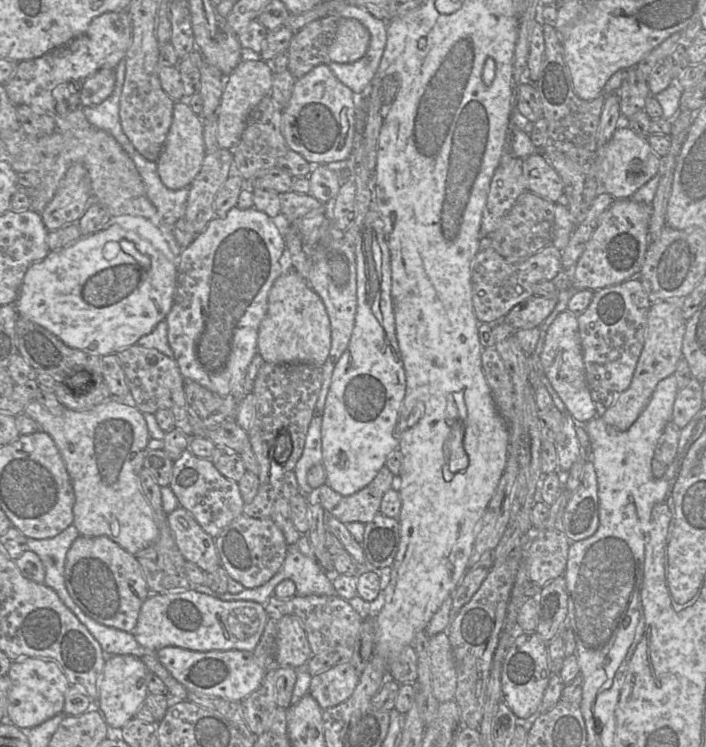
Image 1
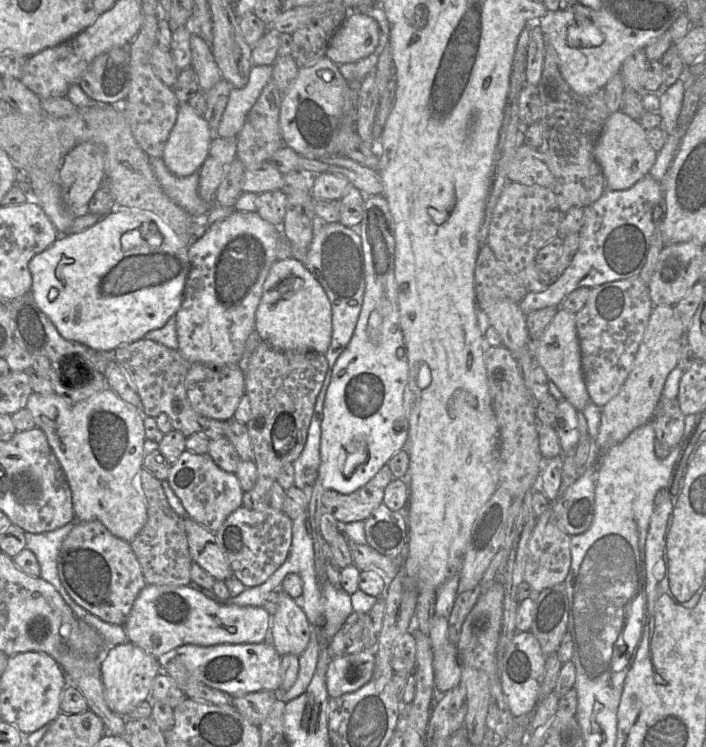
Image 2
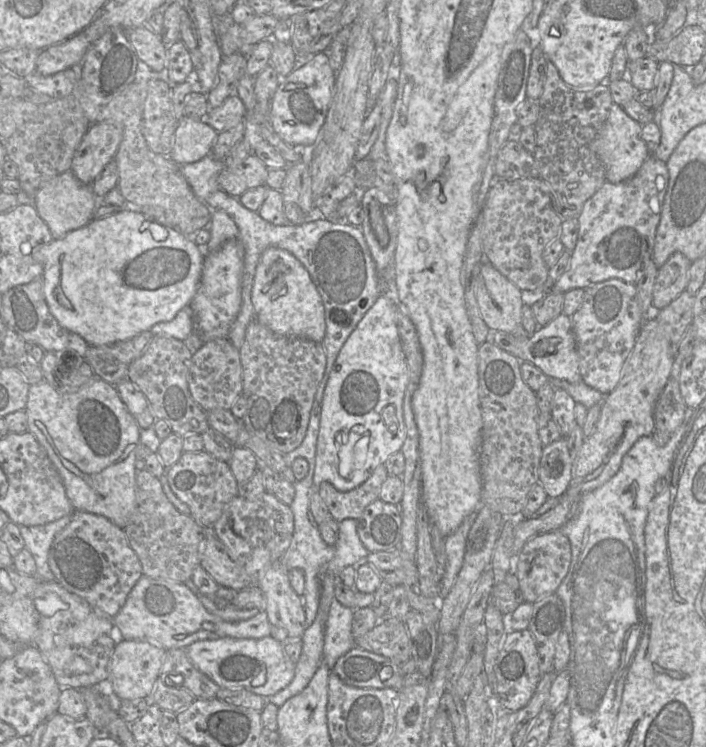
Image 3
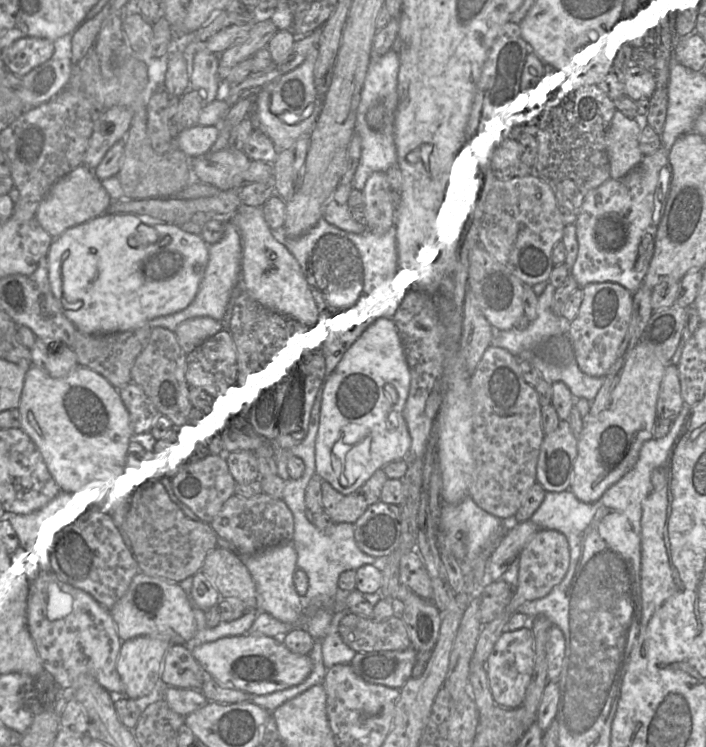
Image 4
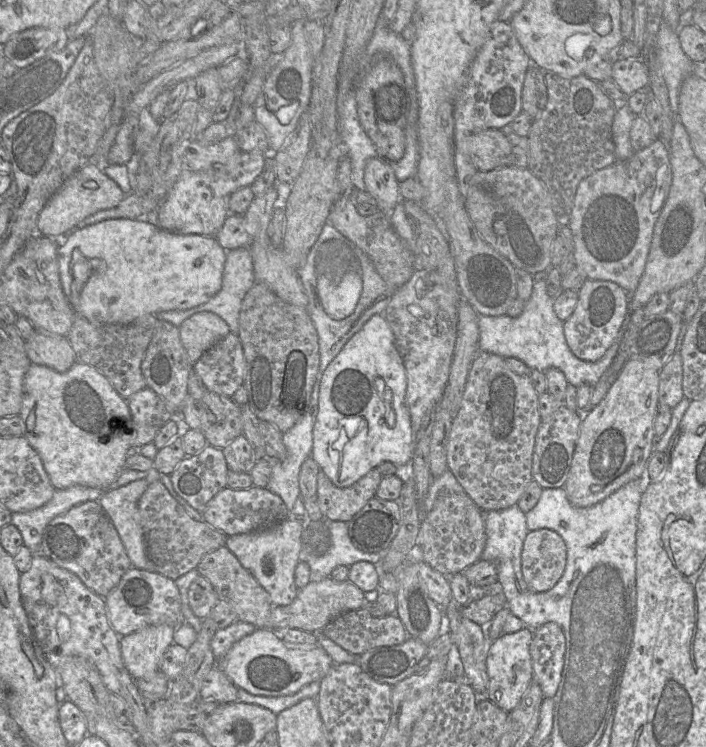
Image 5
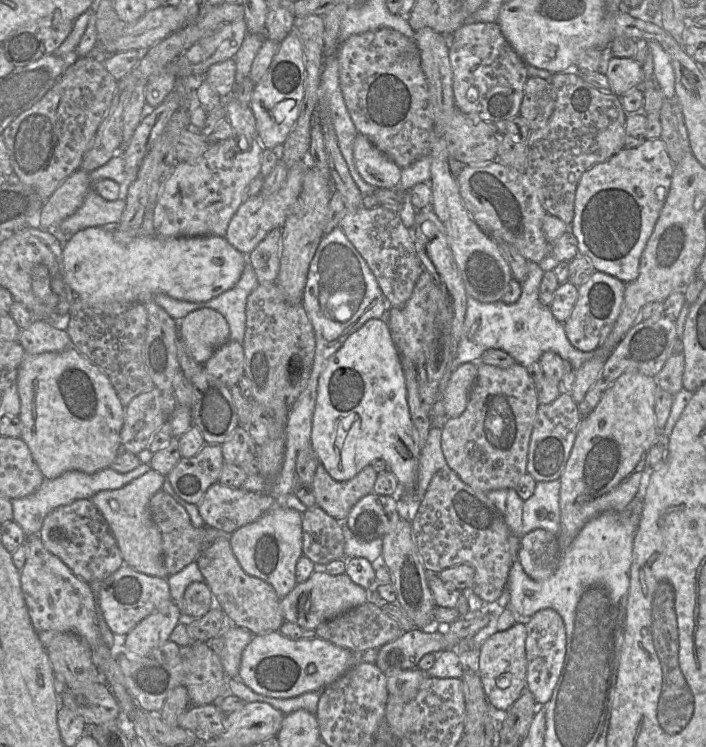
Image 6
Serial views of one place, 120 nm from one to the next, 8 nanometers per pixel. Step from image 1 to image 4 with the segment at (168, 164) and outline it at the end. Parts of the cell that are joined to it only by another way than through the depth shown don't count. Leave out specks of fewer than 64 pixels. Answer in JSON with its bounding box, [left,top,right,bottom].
[176,125,219,158]

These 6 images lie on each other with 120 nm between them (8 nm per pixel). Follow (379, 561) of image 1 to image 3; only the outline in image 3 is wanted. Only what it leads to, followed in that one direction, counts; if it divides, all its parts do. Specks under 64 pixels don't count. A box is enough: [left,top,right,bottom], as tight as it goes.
[357,499,400,552]

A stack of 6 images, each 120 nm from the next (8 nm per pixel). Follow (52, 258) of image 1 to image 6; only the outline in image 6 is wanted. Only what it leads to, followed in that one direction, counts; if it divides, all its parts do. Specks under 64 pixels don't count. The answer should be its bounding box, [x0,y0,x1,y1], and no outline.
[62,227,248,304]

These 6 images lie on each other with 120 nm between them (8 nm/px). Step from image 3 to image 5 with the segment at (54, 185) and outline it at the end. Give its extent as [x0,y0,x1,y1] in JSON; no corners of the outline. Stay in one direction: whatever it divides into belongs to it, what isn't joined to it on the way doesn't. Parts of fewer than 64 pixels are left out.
[37,162,124,237]

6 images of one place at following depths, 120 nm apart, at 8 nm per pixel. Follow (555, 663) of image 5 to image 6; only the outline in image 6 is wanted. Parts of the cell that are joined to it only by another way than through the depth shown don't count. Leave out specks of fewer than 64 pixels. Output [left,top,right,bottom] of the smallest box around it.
[527,609,566,704]

